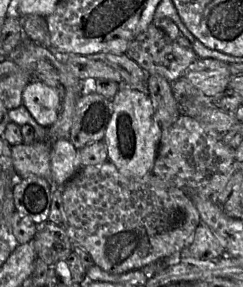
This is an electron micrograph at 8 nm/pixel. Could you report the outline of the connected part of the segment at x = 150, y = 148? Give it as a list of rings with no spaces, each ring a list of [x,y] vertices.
[[[120,86],[111,103],[112,113],[103,138],[108,161],[112,162],[124,176],[141,178],[153,170],[162,133],[150,97],[145,90]]]

